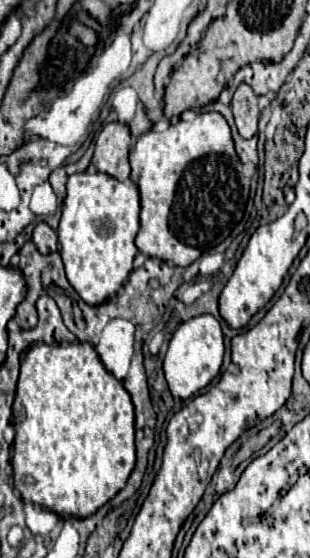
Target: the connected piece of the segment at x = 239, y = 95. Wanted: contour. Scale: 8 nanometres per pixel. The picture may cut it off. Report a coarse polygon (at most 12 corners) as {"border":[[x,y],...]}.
{"border":[[242,83],[232,99],[238,133],[258,133],[258,95]]}

